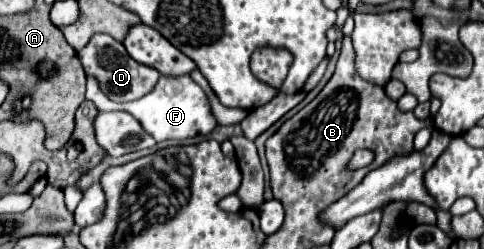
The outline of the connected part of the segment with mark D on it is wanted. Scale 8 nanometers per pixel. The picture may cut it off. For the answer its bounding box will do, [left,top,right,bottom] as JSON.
[78,34,160,102]

